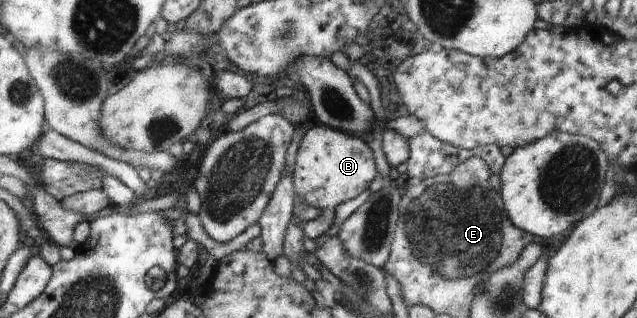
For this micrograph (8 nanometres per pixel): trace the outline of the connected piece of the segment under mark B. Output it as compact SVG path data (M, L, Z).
M322 125L308 129L298 147L291 175L296 195L323 212L333 212L337 205L354 199L368 189L377 171L372 150L366 140Z

